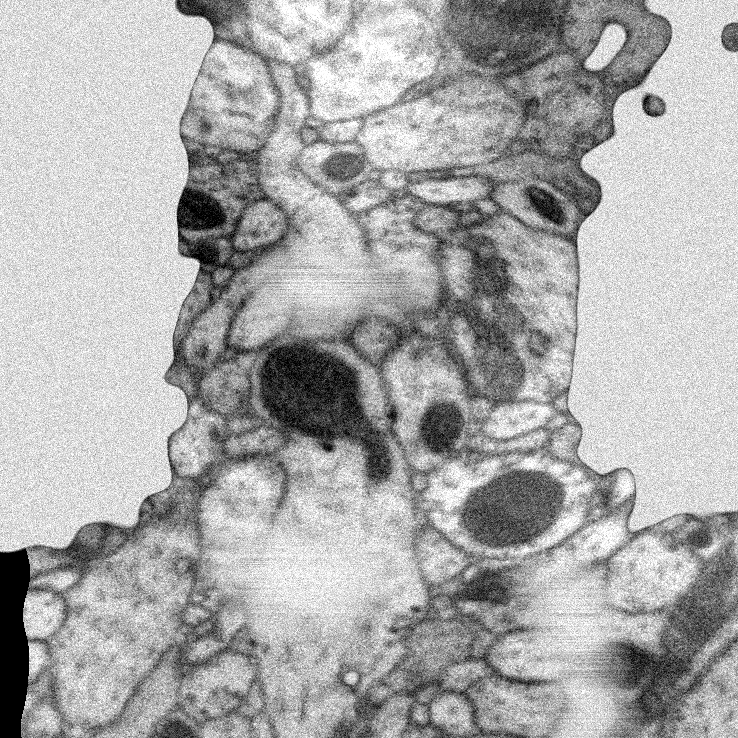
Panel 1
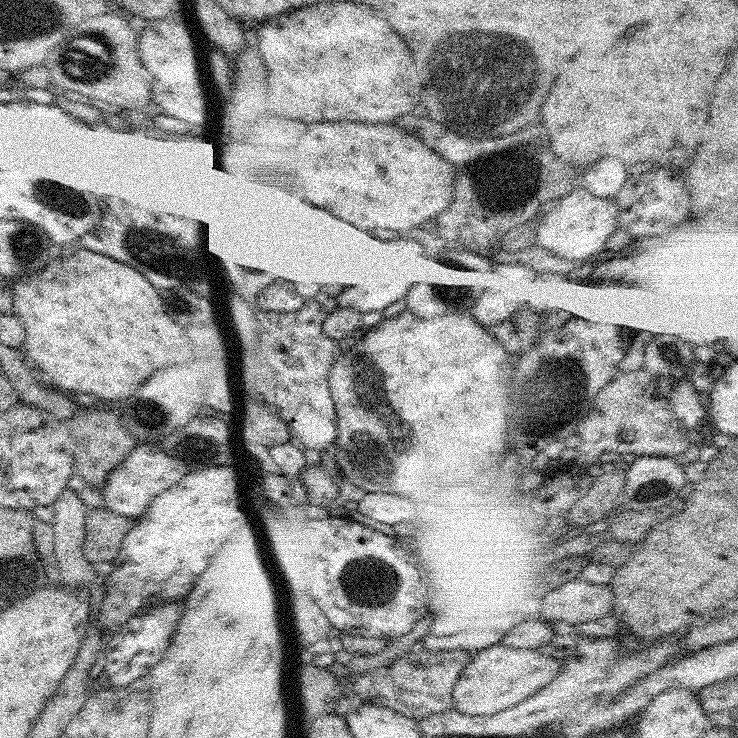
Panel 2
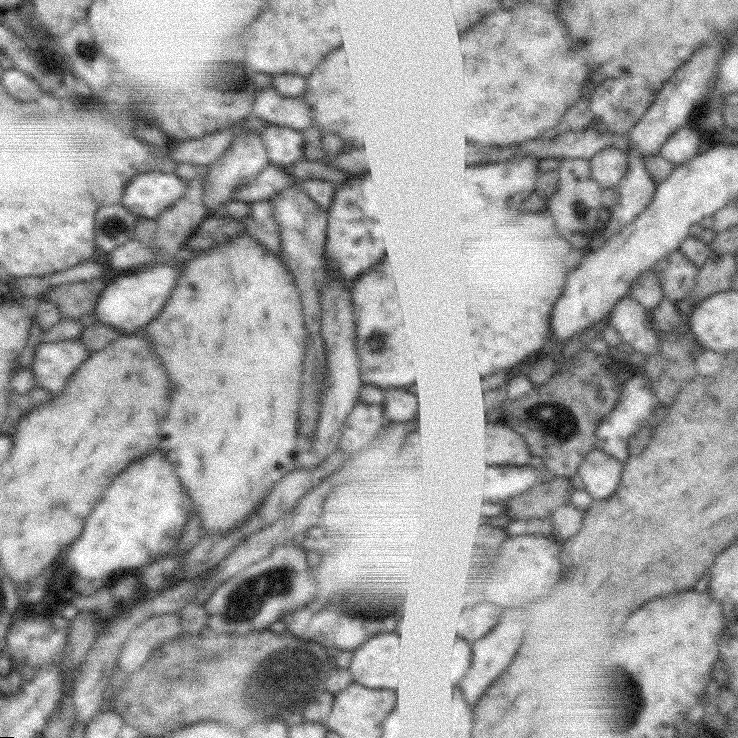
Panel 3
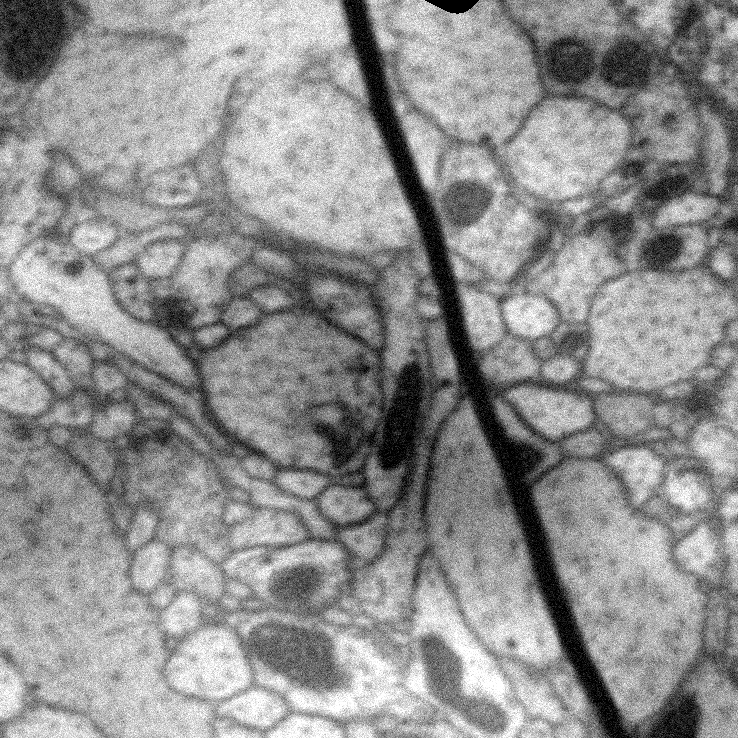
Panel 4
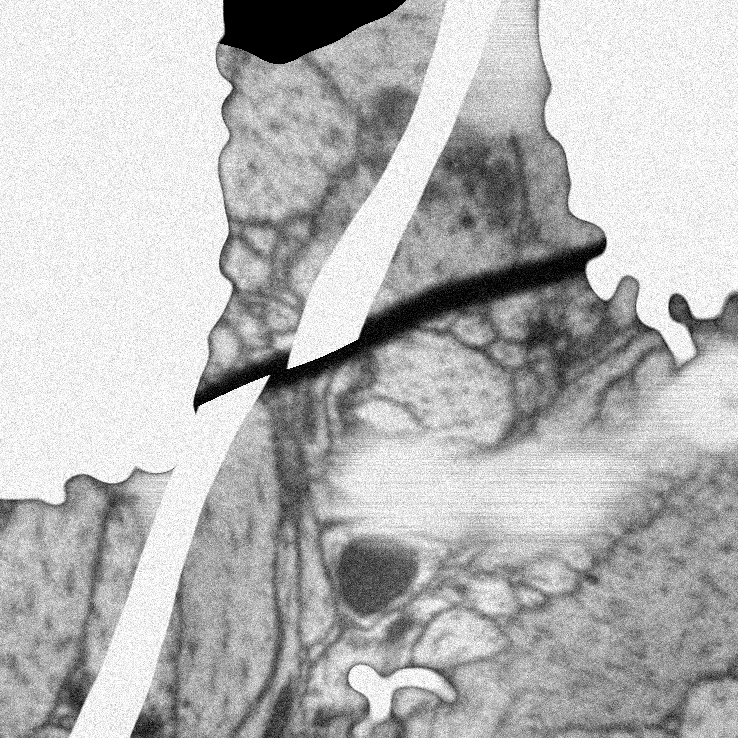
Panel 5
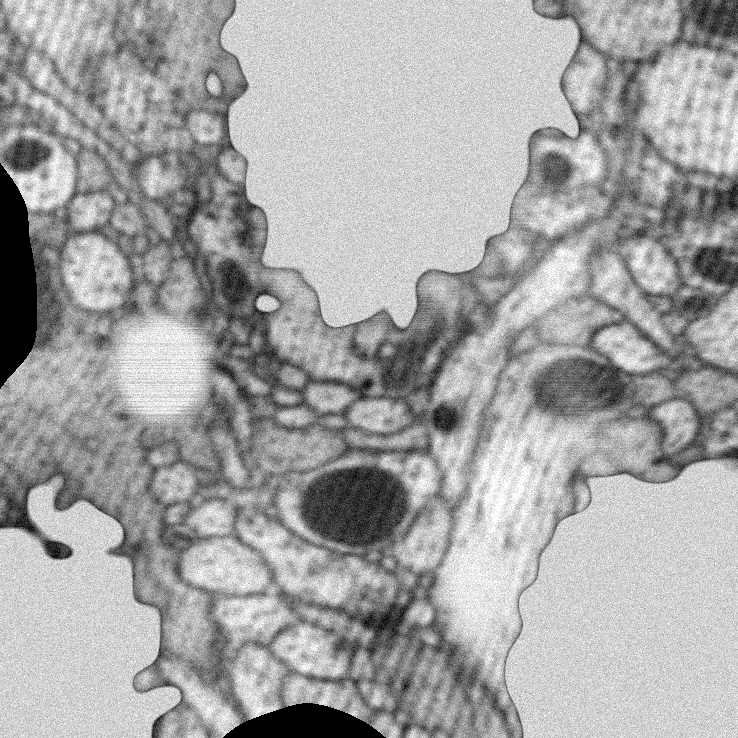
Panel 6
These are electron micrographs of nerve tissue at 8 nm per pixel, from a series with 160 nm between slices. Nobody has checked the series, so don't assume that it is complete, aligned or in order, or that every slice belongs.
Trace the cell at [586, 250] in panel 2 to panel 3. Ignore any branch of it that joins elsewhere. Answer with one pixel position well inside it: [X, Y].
[608, 166]

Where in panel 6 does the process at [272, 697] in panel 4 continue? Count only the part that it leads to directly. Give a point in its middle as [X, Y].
[253, 619]

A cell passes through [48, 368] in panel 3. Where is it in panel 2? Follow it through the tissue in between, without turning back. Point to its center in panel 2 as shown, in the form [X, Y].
[149, 472]

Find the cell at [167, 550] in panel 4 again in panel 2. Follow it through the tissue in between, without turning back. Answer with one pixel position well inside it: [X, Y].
[572, 601]

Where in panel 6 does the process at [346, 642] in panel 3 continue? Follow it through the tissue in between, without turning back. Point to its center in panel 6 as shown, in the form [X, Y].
[320, 578]

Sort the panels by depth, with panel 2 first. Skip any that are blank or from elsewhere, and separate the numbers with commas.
2, 1, 6, 5, 4, 3

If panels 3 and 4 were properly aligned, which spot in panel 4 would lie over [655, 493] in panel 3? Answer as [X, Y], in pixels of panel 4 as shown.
[94, 576]

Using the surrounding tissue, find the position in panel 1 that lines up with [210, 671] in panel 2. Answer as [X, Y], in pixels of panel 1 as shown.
[297, 644]

